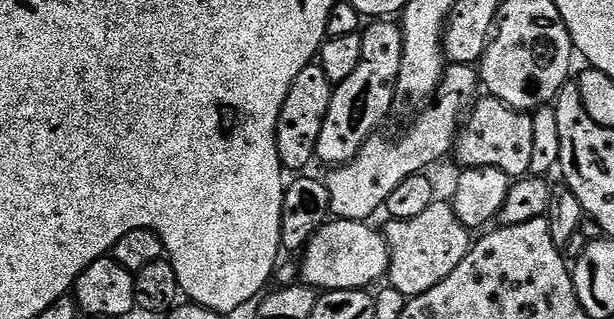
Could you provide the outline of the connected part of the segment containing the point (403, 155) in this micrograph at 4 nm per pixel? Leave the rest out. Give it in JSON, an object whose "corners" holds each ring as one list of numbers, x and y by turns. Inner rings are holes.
{"corners":[[449,63,445,69,445,76,442,77,437,93,431,102,424,108,421,119,413,123,413,128,406,133,402,139,384,139,381,133,374,133,371,138,359,149,357,156,349,163,343,163,332,168,333,171,327,176,327,184,330,191,330,212,339,219,359,219,362,221,372,220,372,215,384,208,387,197,395,193,395,189,407,177,428,172,428,167,433,167,445,154,454,150,457,133,462,126,463,120,468,112,473,110,474,103,479,98,479,71,471,63]]}

